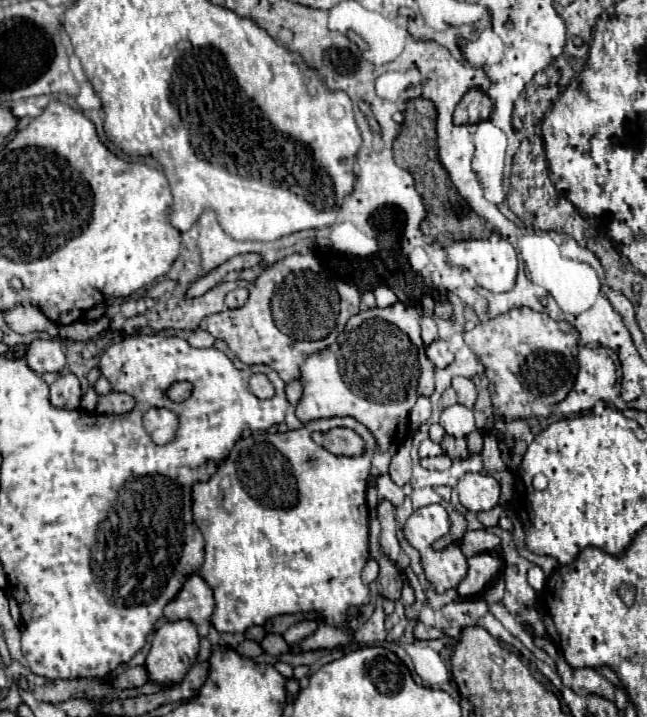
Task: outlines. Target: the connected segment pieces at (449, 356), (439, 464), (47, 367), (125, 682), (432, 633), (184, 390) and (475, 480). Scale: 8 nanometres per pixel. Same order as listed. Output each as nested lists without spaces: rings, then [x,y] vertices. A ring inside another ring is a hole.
[[[435,341],[427,347],[427,357],[435,369],[443,369],[453,363],[453,351],[449,351],[447,341]]]
[[[439,455],[439,457],[421,459],[421,465],[425,469],[447,469],[447,467],[451,467],[451,459],[447,455]]]
[[[37,339],[29,345],[27,351],[27,365],[35,373],[59,373],[65,367],[65,353],[59,339]]]
[[[129,667],[121,675],[117,675],[111,683],[113,683],[115,689],[131,689],[131,687],[141,687],[147,681],[149,679],[147,679],[145,667]]]
[[[417,621],[413,635],[415,635],[415,639],[439,639],[444,636],[444,633],[437,631],[435,627],[427,627],[427,625]]]
[[[175,383],[175,385],[171,385],[167,395],[173,401],[183,401],[189,397],[189,393],[191,393],[191,383]]]
[[[467,473],[457,485],[461,505],[471,511],[489,511],[501,505],[501,485],[495,477],[483,473]]]

